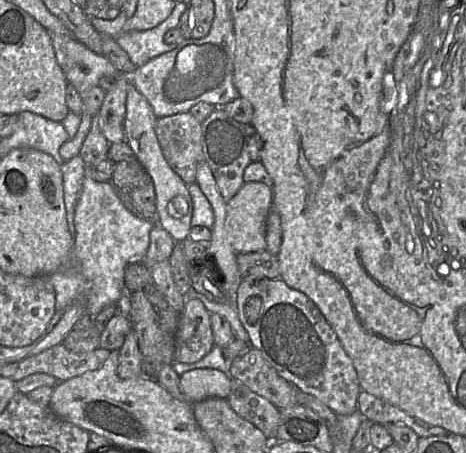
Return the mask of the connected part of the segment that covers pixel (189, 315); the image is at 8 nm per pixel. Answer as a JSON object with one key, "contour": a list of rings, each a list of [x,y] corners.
{"contour":[[[186,299],[176,332],[175,361],[195,363],[214,347],[211,313],[198,299]]]}

